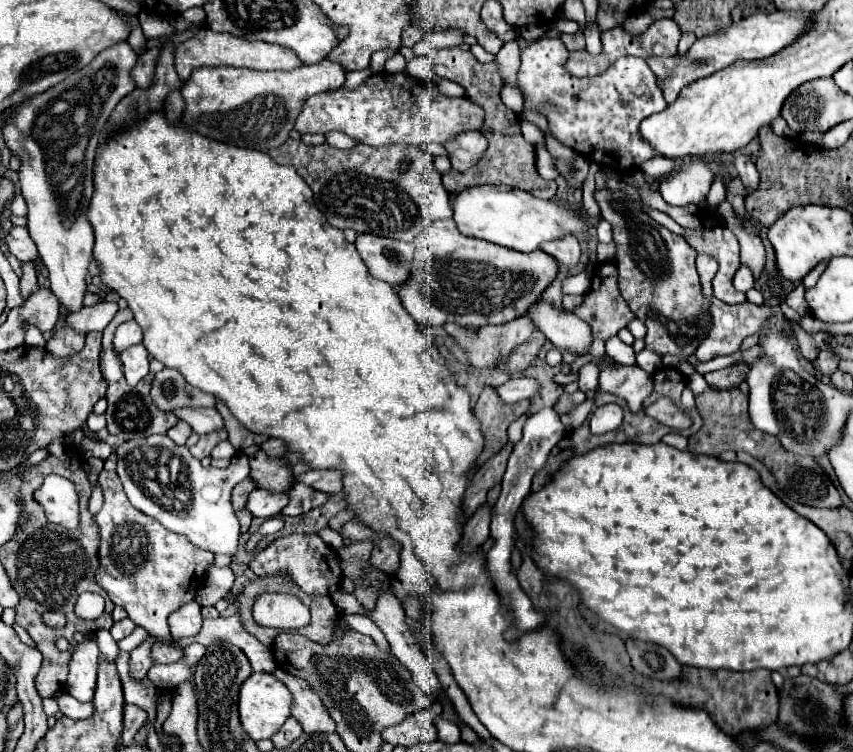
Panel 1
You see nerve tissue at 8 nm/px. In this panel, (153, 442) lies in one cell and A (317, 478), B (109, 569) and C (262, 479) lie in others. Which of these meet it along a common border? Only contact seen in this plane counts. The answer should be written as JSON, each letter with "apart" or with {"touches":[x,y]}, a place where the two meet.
{"A":"apart","B":{"touches":[156,519]},"C":{"touches":[249,466]}}

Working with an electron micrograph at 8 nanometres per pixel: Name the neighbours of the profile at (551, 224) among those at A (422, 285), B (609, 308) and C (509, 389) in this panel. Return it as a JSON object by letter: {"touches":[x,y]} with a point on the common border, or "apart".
{"A":{"touches":[490,242]},"B":"apart","C":"apart"}

